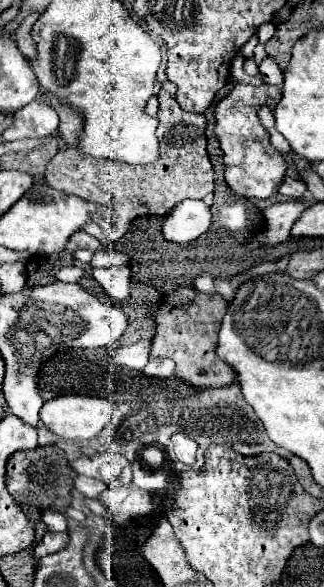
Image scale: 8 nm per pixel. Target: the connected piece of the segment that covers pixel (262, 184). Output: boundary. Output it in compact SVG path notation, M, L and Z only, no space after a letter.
M235 84L233 90L213 110L215 112L215 134L223 150L225 182L239 196L269 198L285 178L287 164L283 156L271 146L269 134L257 118L257 108L265 102L275 106L279 96L281 96L281 90L269 84L263 84L259 88L249 86L249 84Z

